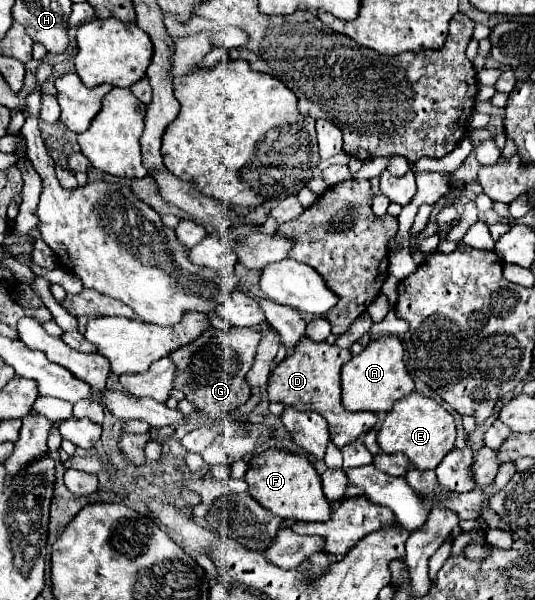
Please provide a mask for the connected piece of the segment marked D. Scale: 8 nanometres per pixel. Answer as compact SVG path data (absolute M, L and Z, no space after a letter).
M302 338L294 354L288 354L286 360L272 370L268 380L268 400L282 402L284 406L294 406L298 410L312 410L324 416L330 428L332 442L338 448L346 446L346 442L360 440L366 432L370 432L376 426L378 416L374 412L350 412L340 402L340 368L350 358L350 350L330 346L328 342L312 342L308 338Z

